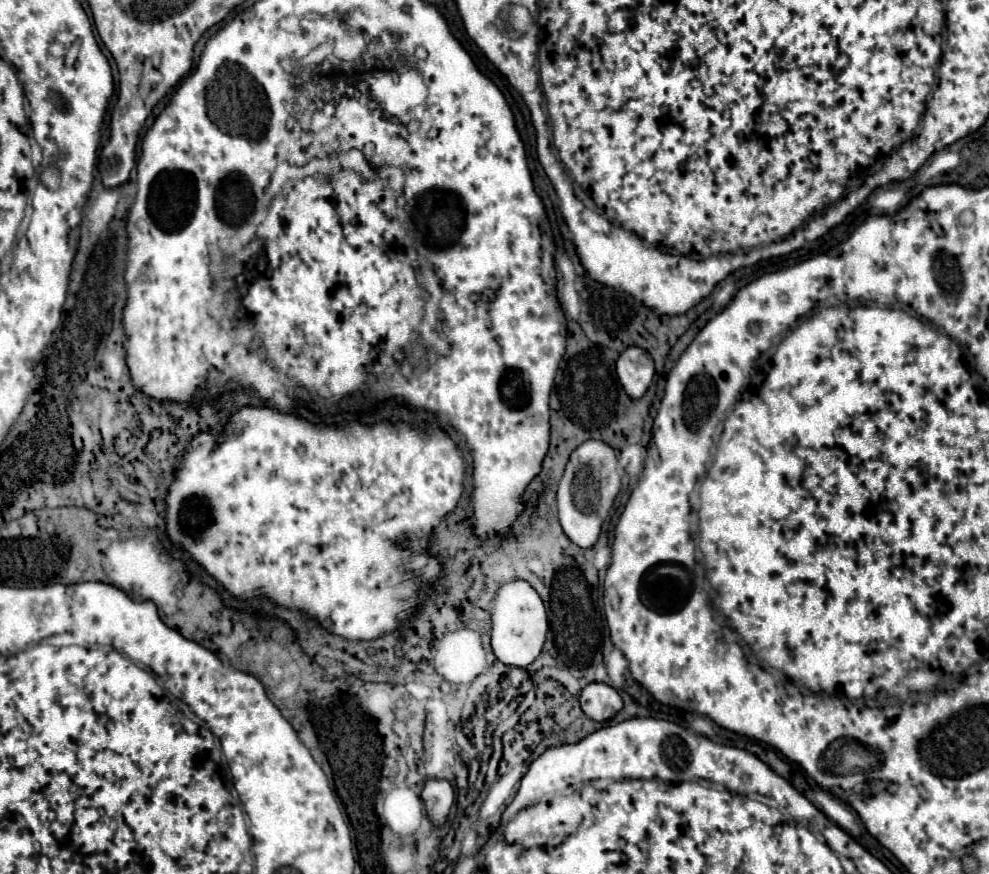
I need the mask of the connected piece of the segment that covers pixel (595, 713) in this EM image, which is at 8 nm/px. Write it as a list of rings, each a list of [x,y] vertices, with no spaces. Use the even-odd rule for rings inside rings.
[[[593,682],[585,686],[579,700],[585,716],[595,722],[607,722],[623,708],[621,696],[603,682]]]

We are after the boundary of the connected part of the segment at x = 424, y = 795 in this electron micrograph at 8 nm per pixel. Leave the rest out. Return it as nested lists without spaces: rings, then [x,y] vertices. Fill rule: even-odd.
[[[445,778],[427,780],[423,784],[423,790],[421,790],[421,800],[425,802],[431,824],[435,828],[445,826],[449,812],[451,812],[451,806],[455,802],[455,792],[453,792],[451,782]]]

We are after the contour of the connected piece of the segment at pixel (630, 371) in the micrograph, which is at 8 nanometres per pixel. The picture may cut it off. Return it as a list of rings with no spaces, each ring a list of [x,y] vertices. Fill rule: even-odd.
[[[629,346],[617,360],[617,376],[631,398],[641,398],[655,376],[651,354],[639,346]]]

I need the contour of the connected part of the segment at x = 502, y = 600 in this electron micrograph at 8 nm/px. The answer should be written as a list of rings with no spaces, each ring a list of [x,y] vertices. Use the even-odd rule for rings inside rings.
[[[515,578],[497,590],[491,604],[491,648],[503,664],[529,666],[539,656],[549,629],[545,604],[529,582]]]

